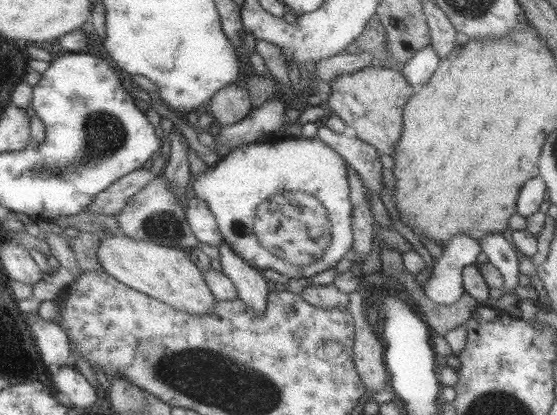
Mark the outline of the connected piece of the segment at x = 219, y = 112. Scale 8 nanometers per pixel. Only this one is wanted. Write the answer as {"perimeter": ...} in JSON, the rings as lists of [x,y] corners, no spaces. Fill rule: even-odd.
{"perimeter":[[[239,82],[229,84],[211,98],[208,110],[220,125],[236,124],[254,110],[251,92]]]}

